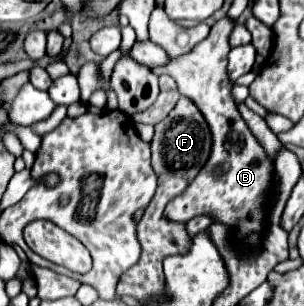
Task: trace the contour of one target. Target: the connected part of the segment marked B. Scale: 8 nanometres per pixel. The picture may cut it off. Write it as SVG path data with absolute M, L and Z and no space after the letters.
M222 17L216 21L210 29L210 35L200 41L190 53L180 55L172 59L164 67L156 67L156 75L170 75L178 83L178 93L192 99L196 107L204 113L204 119L208 121L212 129L212 155L208 163L204 165L204 171L188 185L184 195L178 195L172 199L172 203L166 207L166 215L174 221L188 221L196 215L210 213L216 221L226 223L232 227L234 235L246 243L248 251L258 253L260 243L266 231L266 211L270 209L272 195L272 173L274 167L268 163L268 157L264 155L264 149L260 143L256 143L256 137L248 131L244 119L240 119L238 107L232 103L232 83L226 75L228 65L228 37L234 29L236 21L230 17Z

